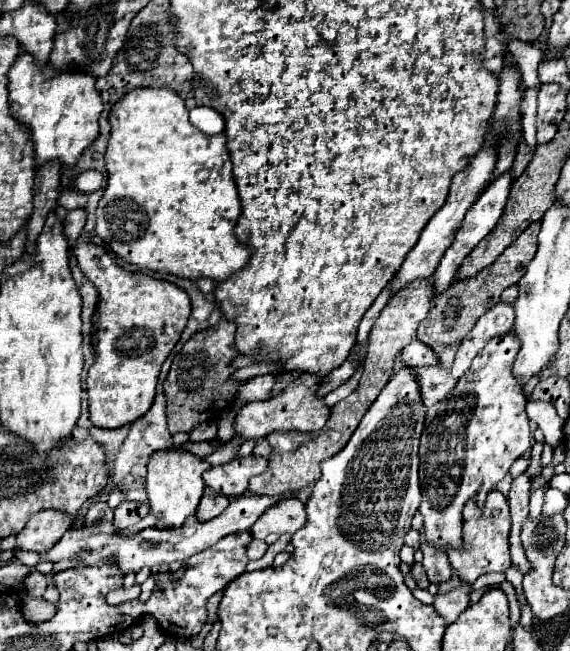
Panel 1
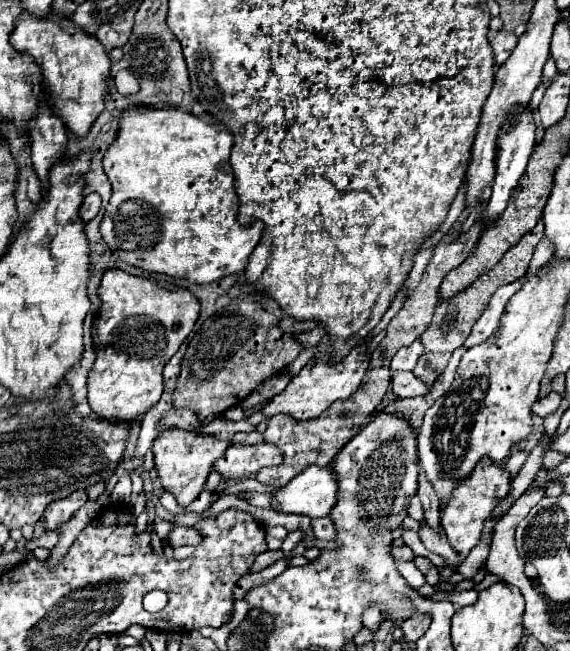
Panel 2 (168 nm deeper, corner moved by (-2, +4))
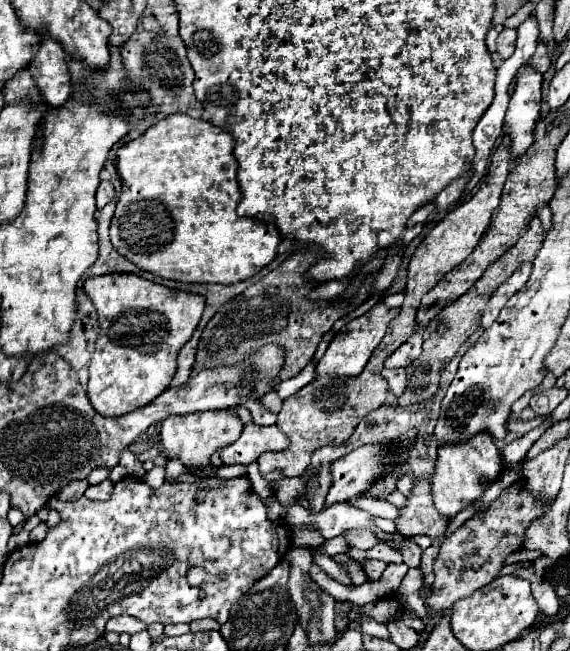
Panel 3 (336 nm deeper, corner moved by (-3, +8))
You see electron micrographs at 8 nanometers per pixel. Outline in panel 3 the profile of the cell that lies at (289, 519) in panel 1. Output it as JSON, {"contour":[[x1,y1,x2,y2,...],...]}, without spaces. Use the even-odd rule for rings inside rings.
{"contour":[[344,530,342,536,348,540,348,544,352,548,360,548,360,550,370,550,374,544,378,544,380,540,374,536,372,530]]}

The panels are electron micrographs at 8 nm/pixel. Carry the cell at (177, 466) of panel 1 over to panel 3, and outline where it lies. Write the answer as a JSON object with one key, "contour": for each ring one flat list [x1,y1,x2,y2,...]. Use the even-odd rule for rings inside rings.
{"contour":[[194,412,186,416,168,416,160,424,160,444,162,450,168,454,168,460,180,460,190,472,202,472,208,466,210,456,236,442,240,432,242,422,234,412]]}

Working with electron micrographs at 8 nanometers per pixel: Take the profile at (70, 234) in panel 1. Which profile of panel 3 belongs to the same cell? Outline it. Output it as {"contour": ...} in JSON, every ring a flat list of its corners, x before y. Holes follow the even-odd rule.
{"contour":[[100,182,100,186,98,186,98,192,96,192,96,206,98,206,98,210,102,208,102,206,106,206,110,200,112,200,112,196,114,196,114,186,110,184,110,182]]}

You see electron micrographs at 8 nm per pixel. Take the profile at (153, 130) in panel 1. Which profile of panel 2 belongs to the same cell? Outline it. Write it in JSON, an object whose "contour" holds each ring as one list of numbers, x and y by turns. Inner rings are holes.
{"contour":[[177,108,125,110,119,122,117,140,103,158,103,170,113,186,113,196,101,222,101,236,109,250,131,266,197,284,241,274,247,268,251,252,259,244,263,222,257,220,247,226,237,222,239,202,233,188,233,168,229,164,231,148,233,134,219,122,199,120]]}

